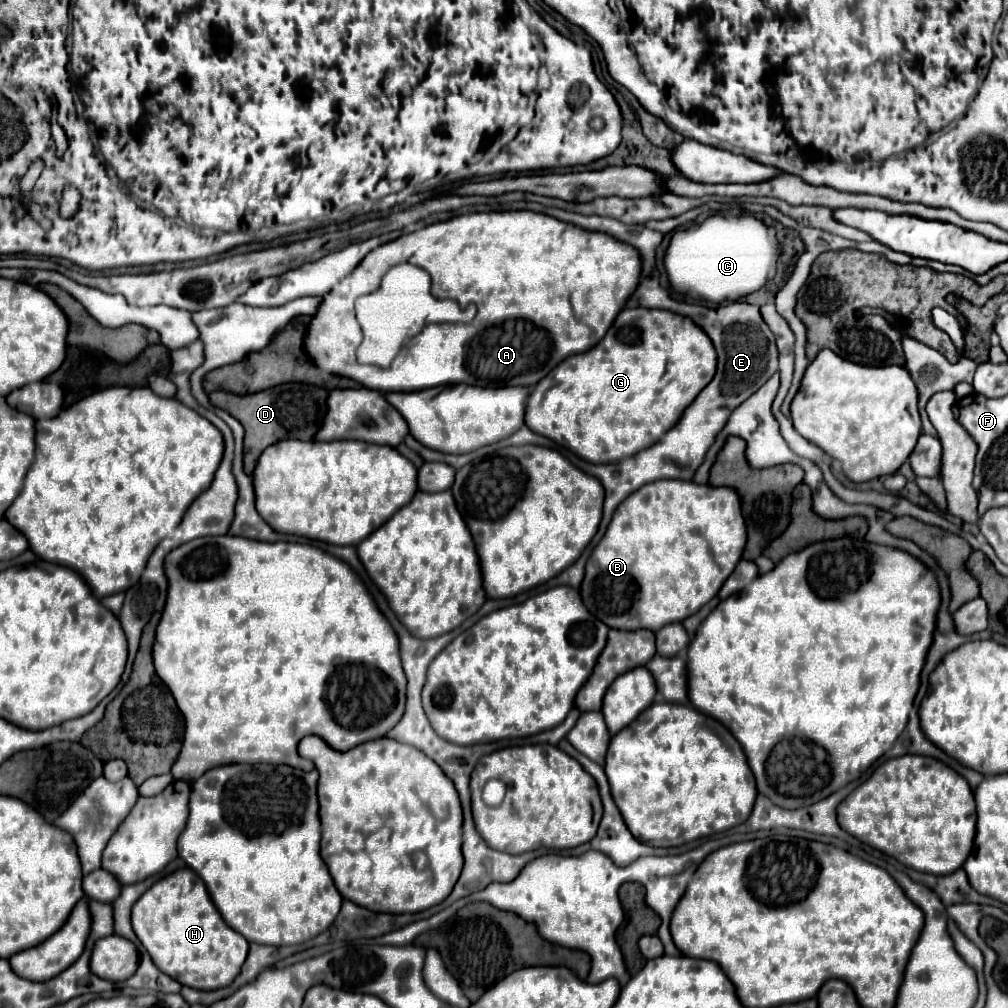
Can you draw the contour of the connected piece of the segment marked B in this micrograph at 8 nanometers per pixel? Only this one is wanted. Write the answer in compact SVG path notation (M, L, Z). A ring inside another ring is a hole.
M656 480L656 482L644 484L636 492L632 492L616 508L604 538L600 540L600 544L594 548L592 556L586 562L586 574L584 574L584 580L580 584L580 596L582 596L582 602L586 606L586 610L590 610L592 616L600 618L600 622L604 622L608 628L616 628L616 630L640 630L640 628L646 628L646 630L656 632L666 624L686 620L688 616L696 614L706 602L710 602L718 594L718 590L722 588L724 580L732 574L732 570L740 562L744 546L746 546L746 524L744 524L744 518L742 518L742 512L740 512L740 496L734 490L730 490L730 488L714 488L714 486L708 486L708 484L682 482L682 480Z

